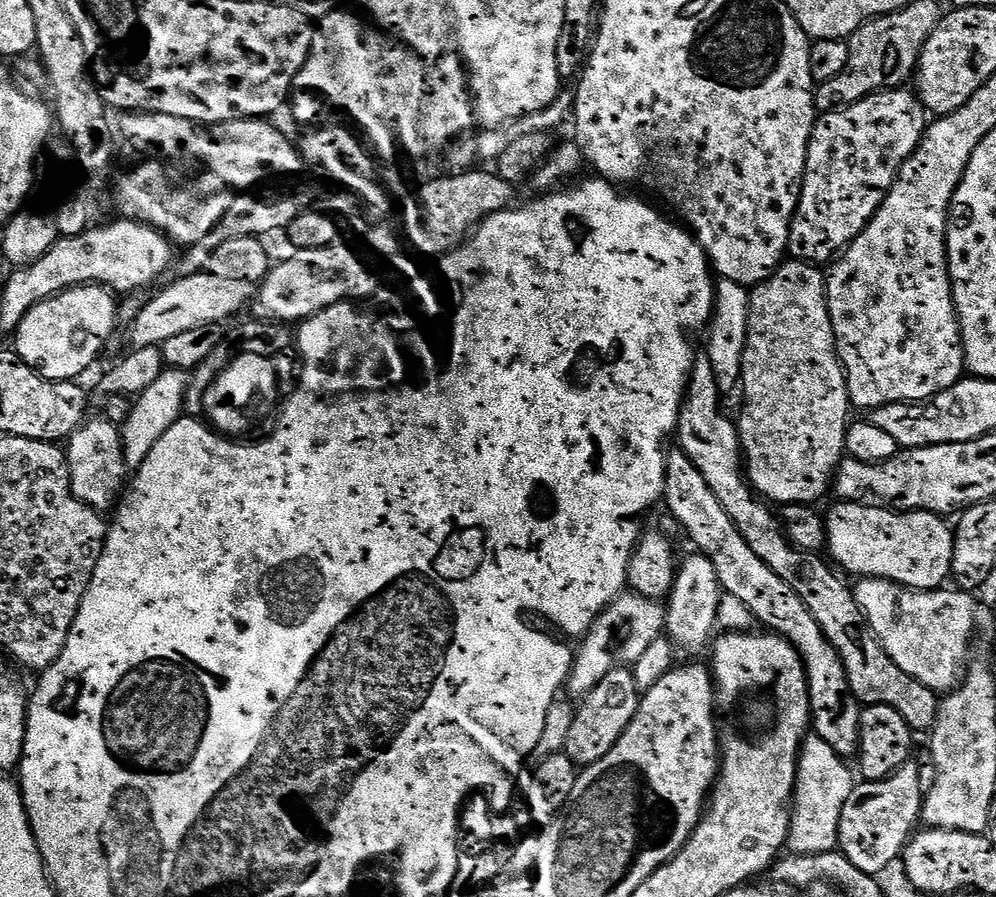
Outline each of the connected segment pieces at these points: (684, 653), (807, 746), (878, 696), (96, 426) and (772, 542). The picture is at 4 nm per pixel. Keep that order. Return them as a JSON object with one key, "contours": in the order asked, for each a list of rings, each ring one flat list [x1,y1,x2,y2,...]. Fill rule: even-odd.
{"contours":[[[692,552,692,555,684,560,681,559,675,582,666,600,665,628,667,639,670,638,674,652,681,663,686,664,709,655,712,648,711,640,717,629,719,602,722,595,723,591,712,559,699,552]],[[810,734,801,745,793,792,791,830,785,844,791,855,833,852,841,843,842,810,857,786,855,771,842,762,843,757,821,737]],[[864,630,860,636,860,660,864,663,864,669,861,670,860,676,852,676,850,680,850,688,857,701,865,705,885,704,898,710,898,714,902,714,902,718,906,718,906,722,914,730,920,728,928,730,933,727,936,723,938,707,937,694,927,689,921,682,915,681,909,674,904,674,890,660,886,650,868,630]],[[89,419,81,424,80,428,66,440,72,495,81,504,87,504,89,508,95,508,101,514,107,513,107,508,112,510,117,507,118,501,130,480,129,470,123,460,120,428,111,419,103,419]],[[700,356,693,363,689,386,680,407,676,439,679,449,692,461,702,478,706,480,716,500,720,502,726,514,733,520,740,534,756,556,782,578,792,578,795,572,812,572,816,568,815,559,807,558,801,550,792,546,783,532,779,519,770,512,771,507,755,496,743,468,737,423,726,418,720,410,722,393,717,388,711,362]]]}

